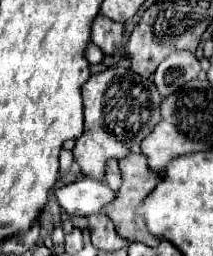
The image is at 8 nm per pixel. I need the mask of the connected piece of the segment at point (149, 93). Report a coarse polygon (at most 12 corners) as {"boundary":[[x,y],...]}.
{"boundary":[[123,66],[83,84],[73,158],[103,180],[159,122],[163,98]]}

